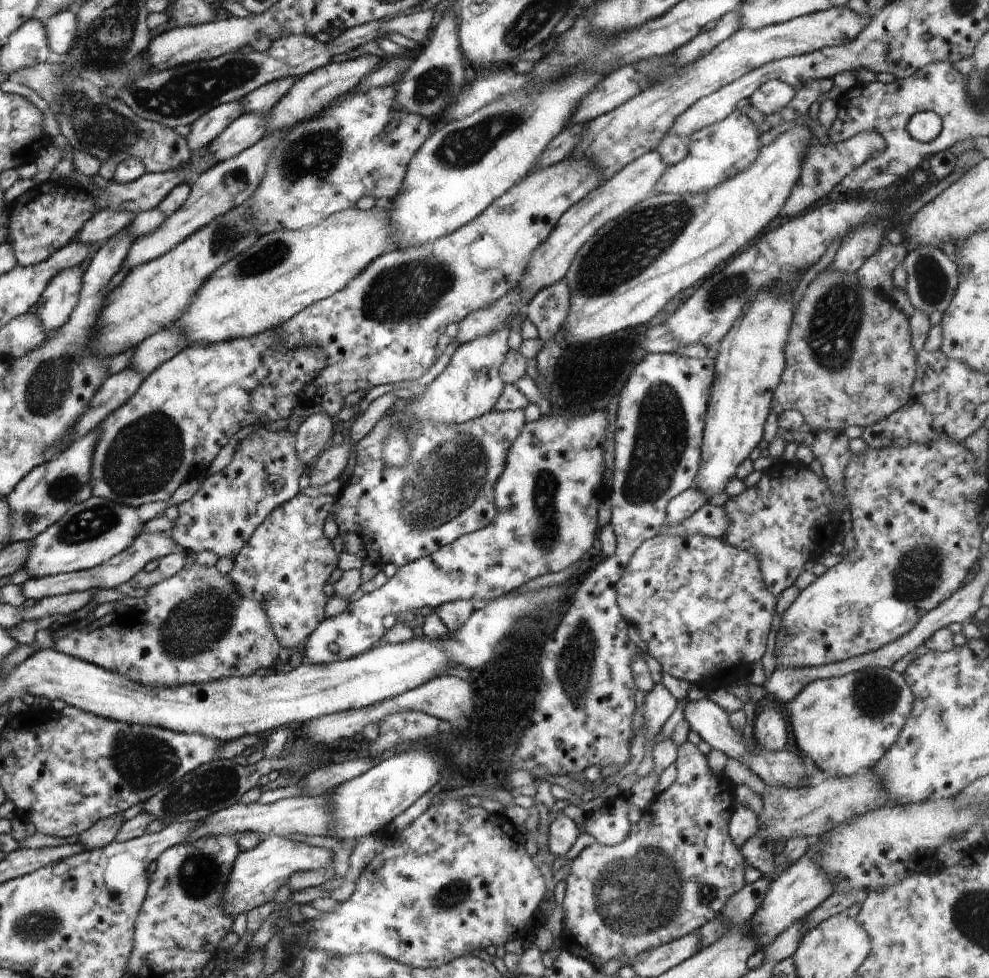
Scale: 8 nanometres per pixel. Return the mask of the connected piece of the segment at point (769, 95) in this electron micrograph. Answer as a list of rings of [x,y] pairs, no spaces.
[[[770,80],[762,84],[749,97],[750,105],[764,116],[775,114],[780,112],[794,99],[795,92],[794,87],[780,80]]]

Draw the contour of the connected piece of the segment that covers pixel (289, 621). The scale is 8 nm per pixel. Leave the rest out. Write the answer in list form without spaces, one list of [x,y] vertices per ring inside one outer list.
[[[301,495],[284,502],[282,506],[274,508],[266,521],[252,534],[249,543],[233,558],[234,568],[230,572],[230,577],[243,596],[262,606],[272,626],[272,632],[282,648],[294,648],[305,642],[326,617],[325,609],[329,598],[324,593],[324,586],[338,566],[339,553],[333,550],[330,538],[326,538],[324,523],[335,502],[336,499],[332,496]]]

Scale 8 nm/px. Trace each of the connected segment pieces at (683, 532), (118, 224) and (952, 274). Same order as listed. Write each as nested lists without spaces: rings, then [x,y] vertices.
[[[706,504],[699,510],[696,510],[690,518],[686,518],[680,524],[674,526],[665,526],[662,534],[674,534],[674,536],[694,536],[702,534],[706,537],[722,539],[730,526],[730,518],[726,518],[724,508]]]
[[[101,210],[85,223],[85,228],[74,238],[78,244],[104,244],[108,238],[127,228],[134,215],[128,210]]]
[[[919,247],[908,253],[903,263],[904,270],[908,275],[908,285],[905,292],[910,303],[928,316],[936,311],[944,314],[959,284],[959,273],[955,262],[952,262],[942,249]]]

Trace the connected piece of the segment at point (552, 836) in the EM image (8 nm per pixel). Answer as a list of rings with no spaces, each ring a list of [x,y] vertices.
[[[561,809],[553,813],[551,819],[547,832],[550,853],[554,856],[565,856],[581,832],[577,825],[561,812]]]

